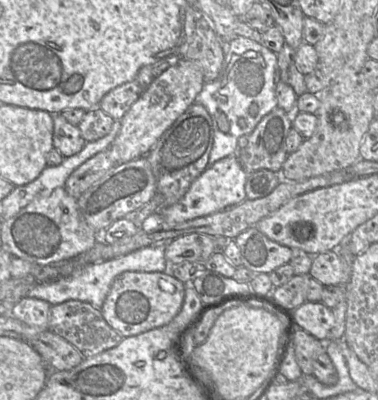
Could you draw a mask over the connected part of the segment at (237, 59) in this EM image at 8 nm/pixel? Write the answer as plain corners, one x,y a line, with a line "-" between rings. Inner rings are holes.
238,36
225,45
225,59
220,75
215,80
206,82
195,99
195,103
204,106
214,121
213,146
209,155
207,167
211,167
220,159
235,155
238,149
238,139
242,136
250,135
261,119
277,107
275,93
275,86
277,83
275,72
278,67
277,63
278,58
276,53
249,38
-
252,104
257,104
258,106
258,111
254,116
249,112
249,108
-
218,114
226,115
229,121
230,129
227,133
222,132
216,126
216,120
219,120
216,118
-
239,119
245,119
245,127
242,128
239,126

